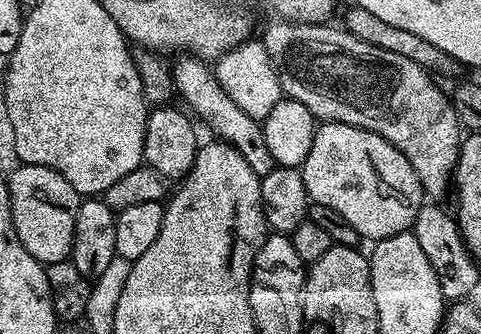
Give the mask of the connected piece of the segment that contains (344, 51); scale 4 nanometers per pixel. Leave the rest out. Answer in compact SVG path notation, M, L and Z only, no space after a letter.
M275 21L265 28L262 41L283 97L306 104L321 123L341 122L382 136L382 140L394 144L394 148L410 160L429 199L440 200L447 190L449 193L460 155L462 127L449 95L436 87L436 80L429 71L414 64L414 60L406 60L406 56L397 56L395 52L385 52L383 48L374 48L374 44L366 44L366 40L358 40L339 25Z

